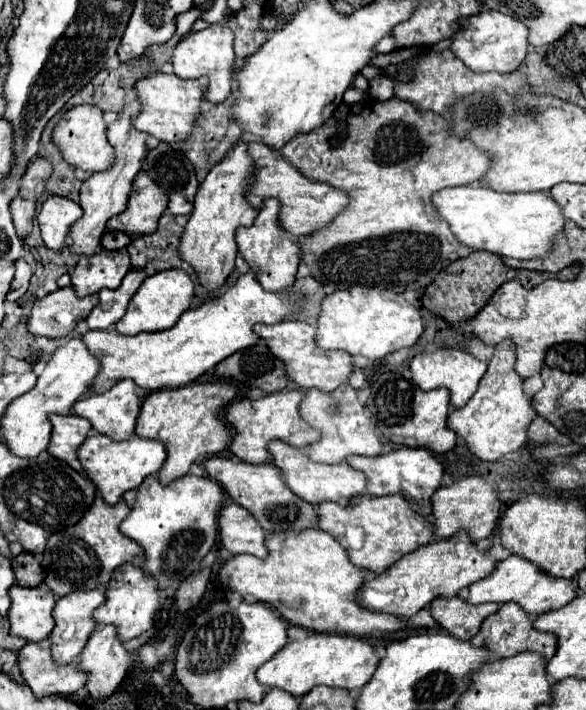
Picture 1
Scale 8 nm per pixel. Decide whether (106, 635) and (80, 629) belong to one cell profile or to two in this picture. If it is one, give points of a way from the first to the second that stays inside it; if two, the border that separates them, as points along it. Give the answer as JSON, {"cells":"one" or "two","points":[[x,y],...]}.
{"cells":"two","points":[[78,663],[83,648],[88,644],[91,634],[96,630],[96,627],[98,627],[98,625]]}

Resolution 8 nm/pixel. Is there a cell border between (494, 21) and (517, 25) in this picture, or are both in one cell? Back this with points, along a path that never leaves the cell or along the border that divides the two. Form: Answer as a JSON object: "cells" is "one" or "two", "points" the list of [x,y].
{"cells":"one","points":[[506,20]]}

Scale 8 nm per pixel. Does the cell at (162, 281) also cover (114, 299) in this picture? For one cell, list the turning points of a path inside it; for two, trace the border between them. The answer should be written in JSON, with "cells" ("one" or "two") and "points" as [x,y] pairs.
{"cells":"two","points":[[115,325],[125,315],[131,298],[133,298],[133,296],[137,293],[137,290],[141,287],[141,284],[149,276],[155,275],[158,271]]}

